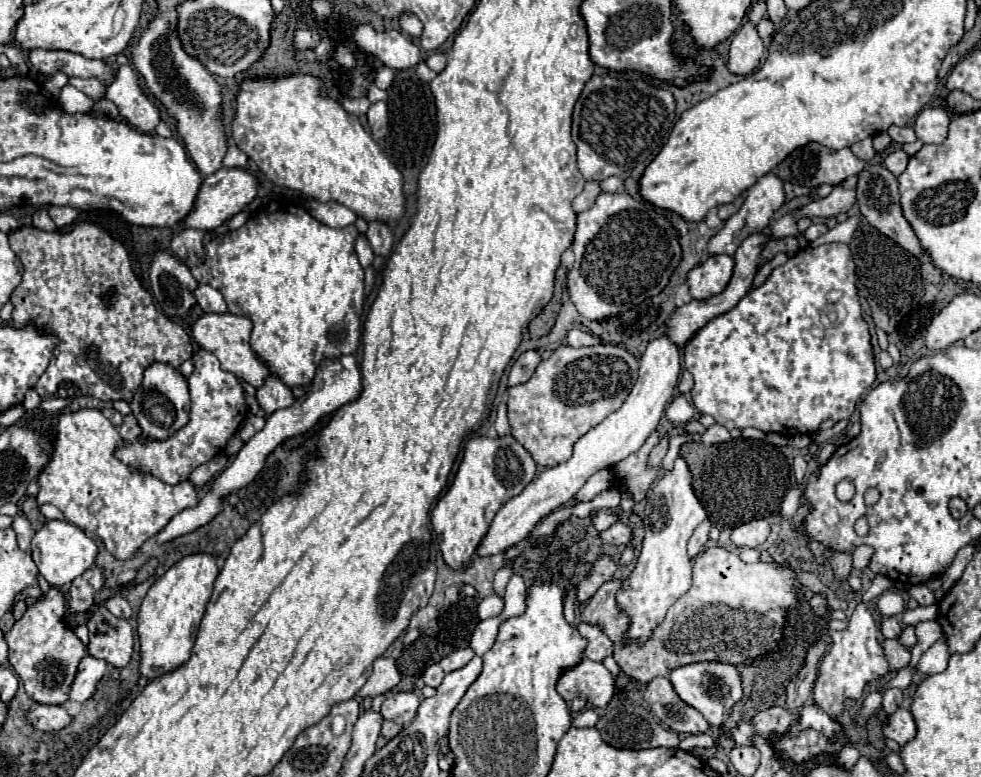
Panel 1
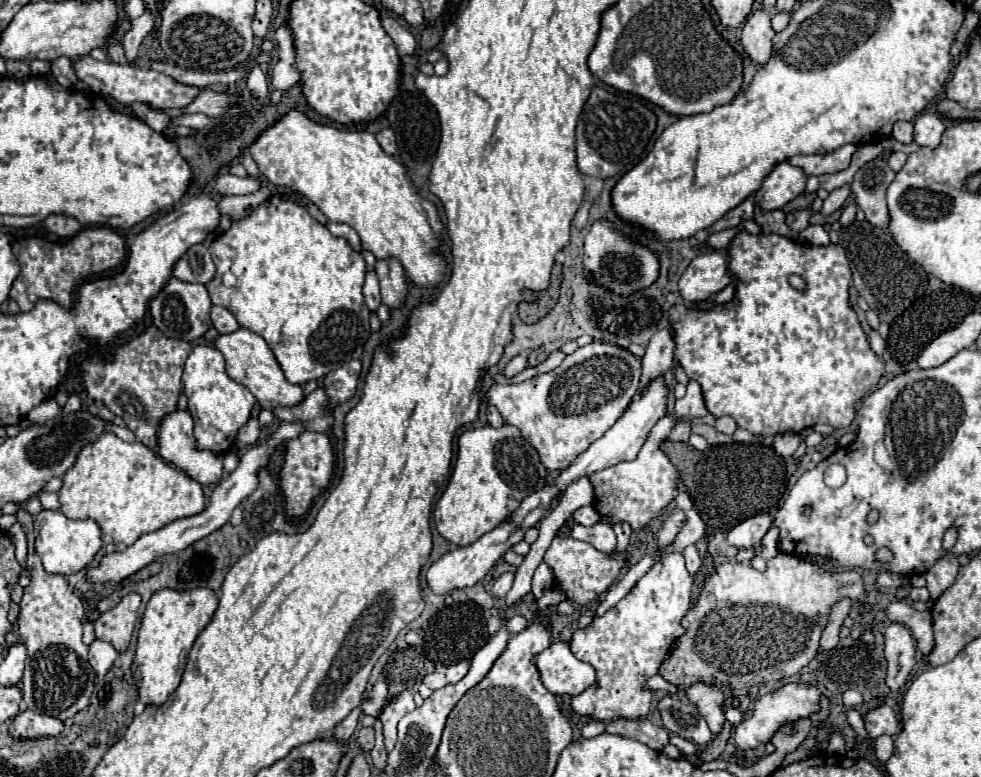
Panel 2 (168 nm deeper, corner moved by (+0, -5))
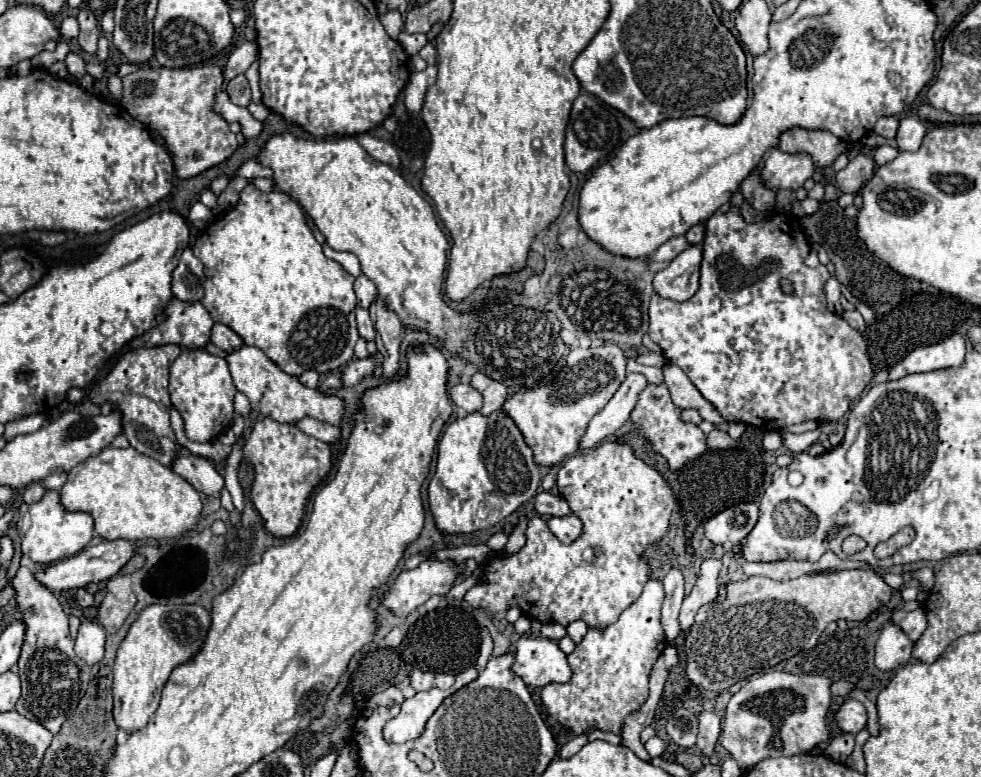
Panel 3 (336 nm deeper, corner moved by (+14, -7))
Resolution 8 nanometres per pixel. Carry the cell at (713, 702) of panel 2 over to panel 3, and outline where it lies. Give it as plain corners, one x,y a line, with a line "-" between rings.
702,711
698,715
698,721
700,721
700,733
698,733
696,749
702,755
710,757
714,753
714,747
716,747
718,735
720,735
720,717
712,711

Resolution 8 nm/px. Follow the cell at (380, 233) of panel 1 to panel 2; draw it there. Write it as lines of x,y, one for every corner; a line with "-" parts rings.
394,257
378,259
376,273
380,279
382,303
388,307
400,307
404,303
404,295
406,295
402,263
398,263
398,259
394,259

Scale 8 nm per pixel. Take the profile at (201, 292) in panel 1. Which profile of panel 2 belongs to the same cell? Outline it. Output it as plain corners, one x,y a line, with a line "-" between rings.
214,305
210,309
210,319
212,319
212,323
214,323
214,327
216,327
218,333
232,333
232,331
236,331
240,327
226,307

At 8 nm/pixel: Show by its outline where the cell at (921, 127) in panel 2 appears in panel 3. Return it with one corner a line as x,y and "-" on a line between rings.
904,117
900,121
898,133
896,133
896,143
900,151
918,151
918,147
922,145
926,127
920,123
920,119
916,117

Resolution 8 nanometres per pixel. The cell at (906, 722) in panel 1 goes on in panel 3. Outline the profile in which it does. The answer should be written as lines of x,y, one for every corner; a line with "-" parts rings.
846,699
840,703
840,709
836,713
836,723
842,731
846,733
858,733
864,725
866,725
868,717
866,717
866,709
860,701
854,699

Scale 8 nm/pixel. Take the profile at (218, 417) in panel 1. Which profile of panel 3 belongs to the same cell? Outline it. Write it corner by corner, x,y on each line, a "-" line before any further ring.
184,349
170,367
170,397
172,405
184,419
184,429
190,441
216,439
232,421
236,387
230,377
228,363
210,355
206,349

